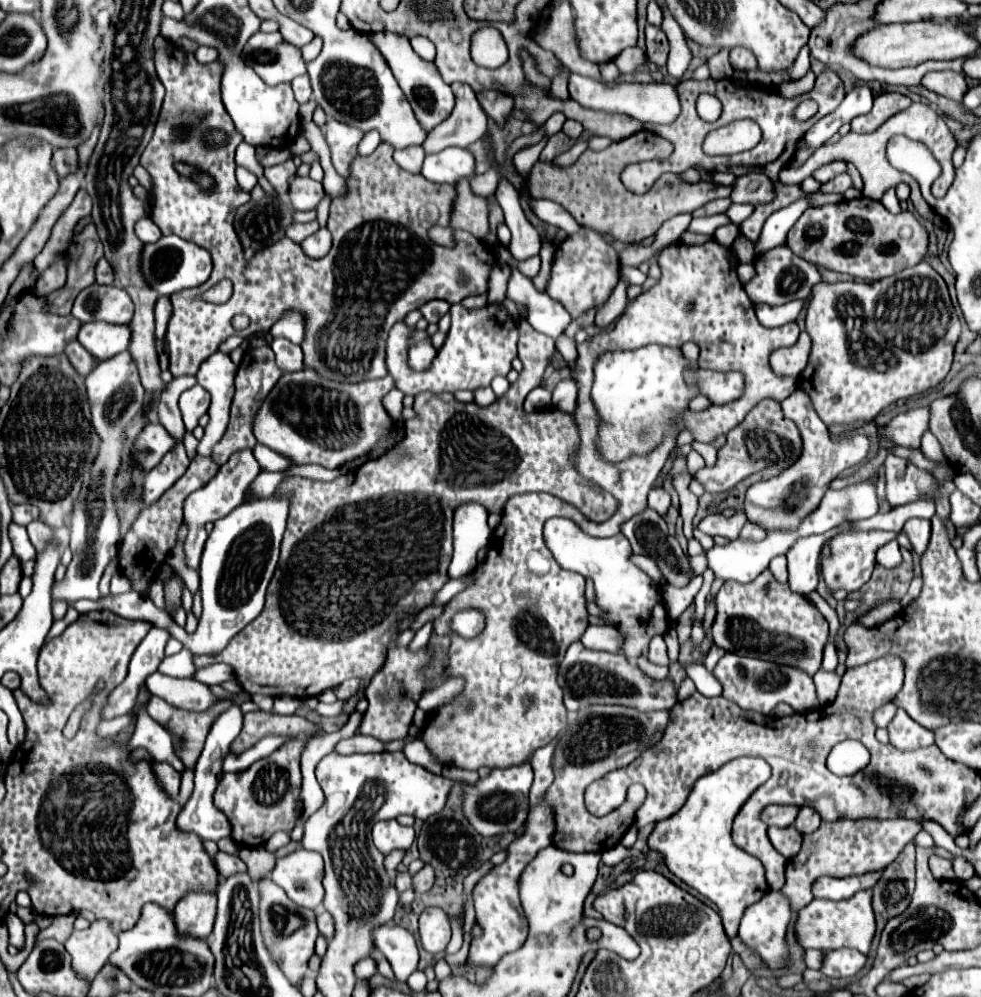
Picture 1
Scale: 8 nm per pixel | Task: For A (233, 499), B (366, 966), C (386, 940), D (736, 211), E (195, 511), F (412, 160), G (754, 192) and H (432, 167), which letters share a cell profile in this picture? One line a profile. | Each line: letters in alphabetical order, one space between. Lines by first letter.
A E
B
C
D
F
G
H

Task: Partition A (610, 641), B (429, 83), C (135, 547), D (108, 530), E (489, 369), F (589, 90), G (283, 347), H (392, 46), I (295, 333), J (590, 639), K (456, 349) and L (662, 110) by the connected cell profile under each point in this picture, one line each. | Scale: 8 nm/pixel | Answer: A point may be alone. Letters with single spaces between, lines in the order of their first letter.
A J
B H
C
D
E K
F L
G
I

